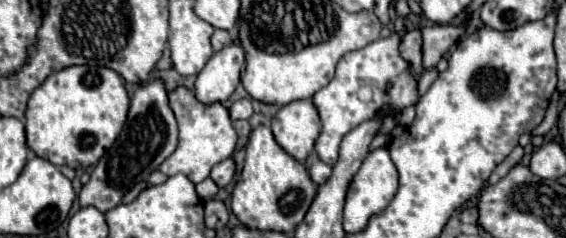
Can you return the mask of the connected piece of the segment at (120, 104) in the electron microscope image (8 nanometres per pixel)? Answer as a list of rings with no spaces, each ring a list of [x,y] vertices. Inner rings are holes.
[[[74,65],[50,75],[34,89],[26,109],[28,147],[54,165],[84,169],[112,147],[122,131],[130,107],[124,79],[108,67]]]

